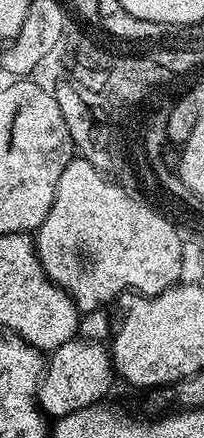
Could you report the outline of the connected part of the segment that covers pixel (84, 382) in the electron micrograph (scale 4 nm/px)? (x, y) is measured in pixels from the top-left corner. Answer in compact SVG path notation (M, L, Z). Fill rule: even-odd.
M75 337L59 345L48 356L45 373L41 376L41 387L37 391L37 403L49 417L70 415L79 409L100 404L101 399L113 387L115 372L113 356L105 343Z

